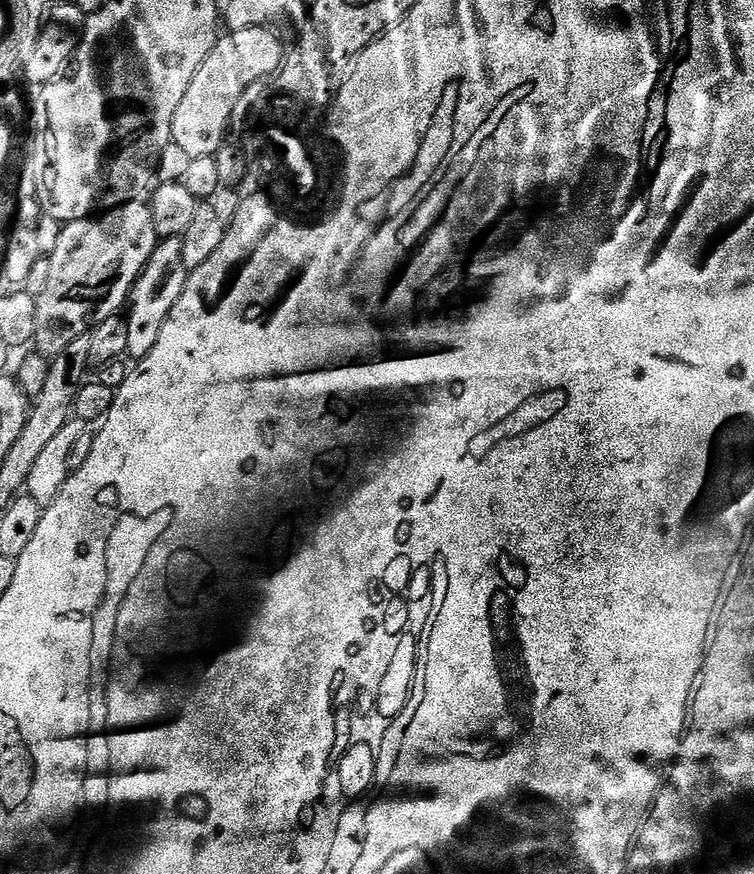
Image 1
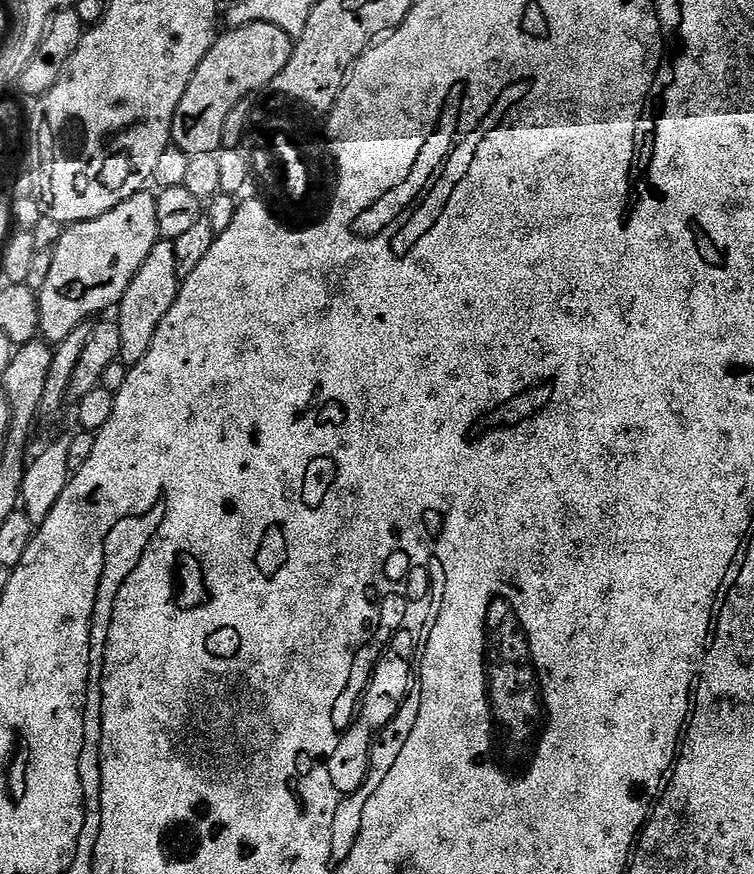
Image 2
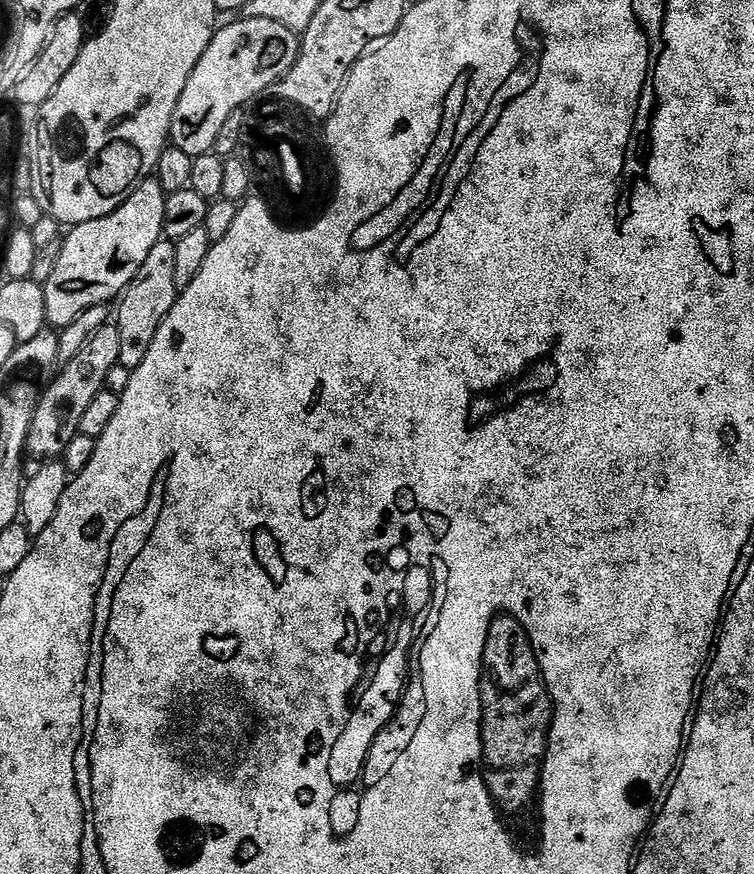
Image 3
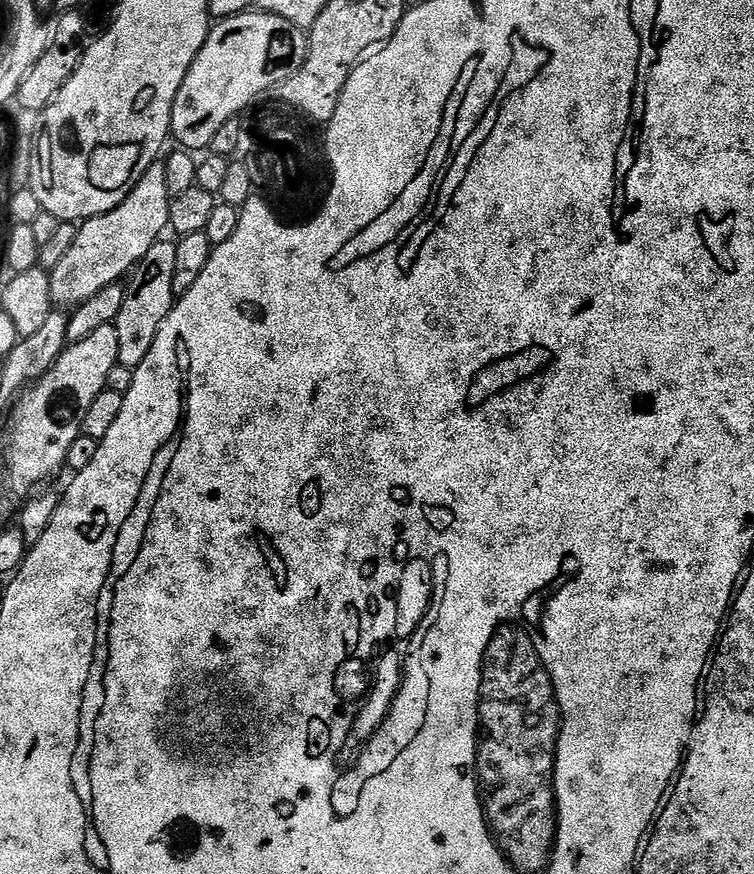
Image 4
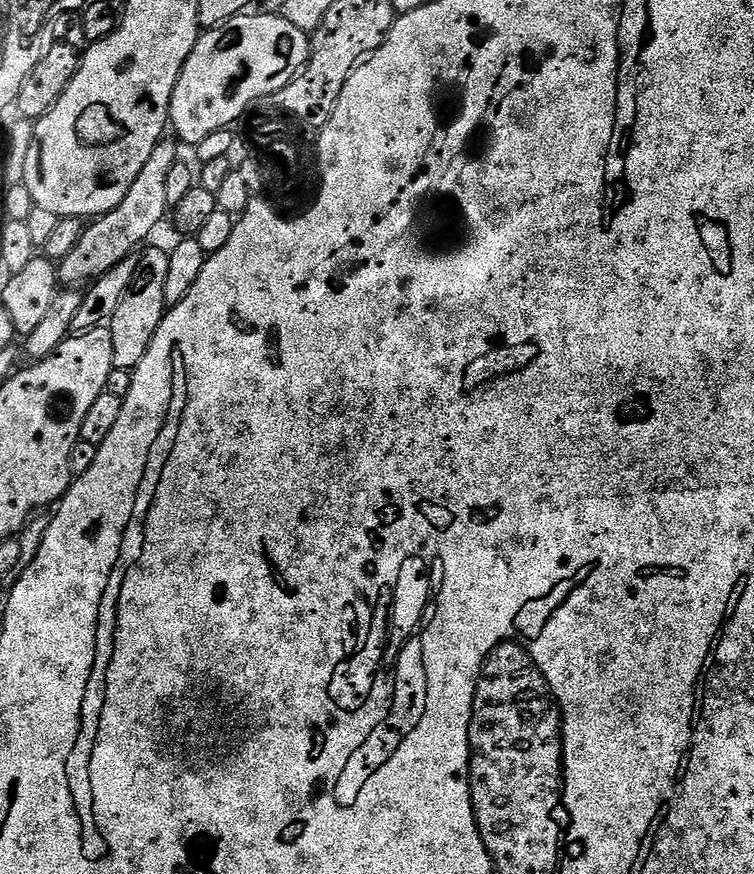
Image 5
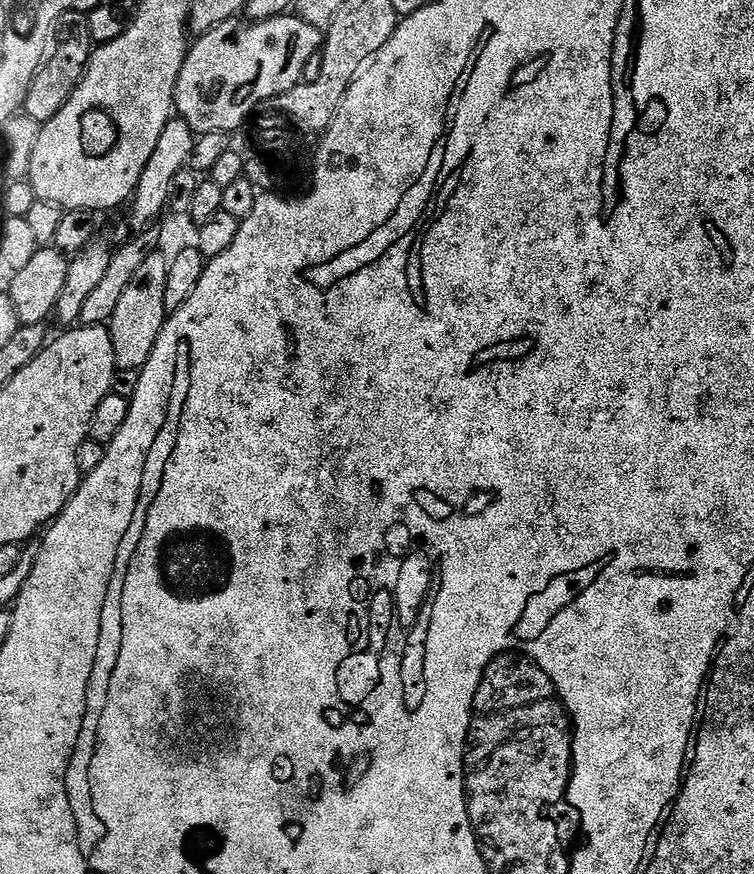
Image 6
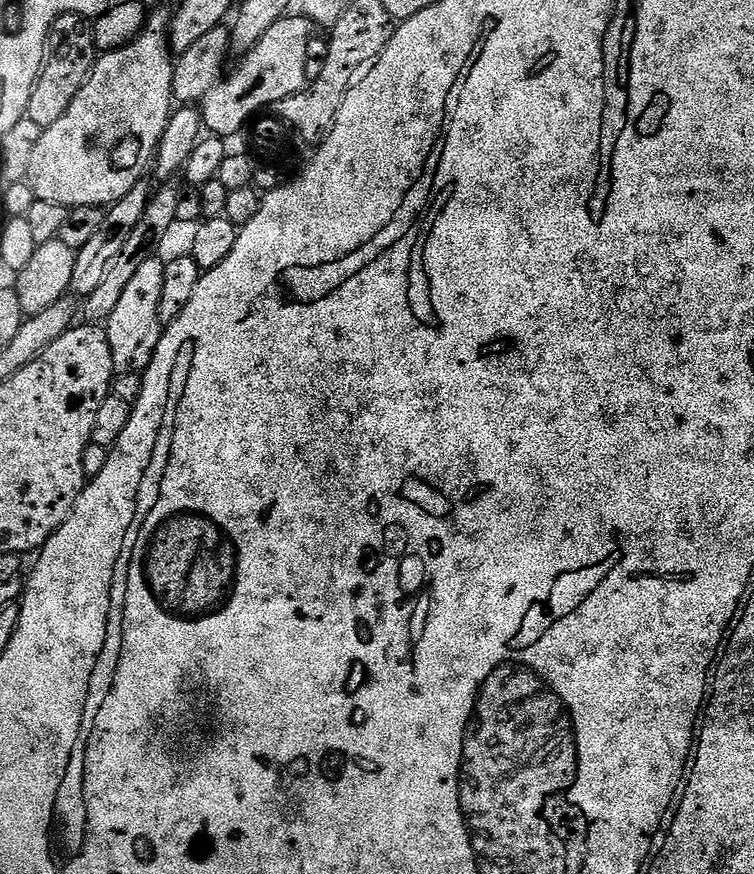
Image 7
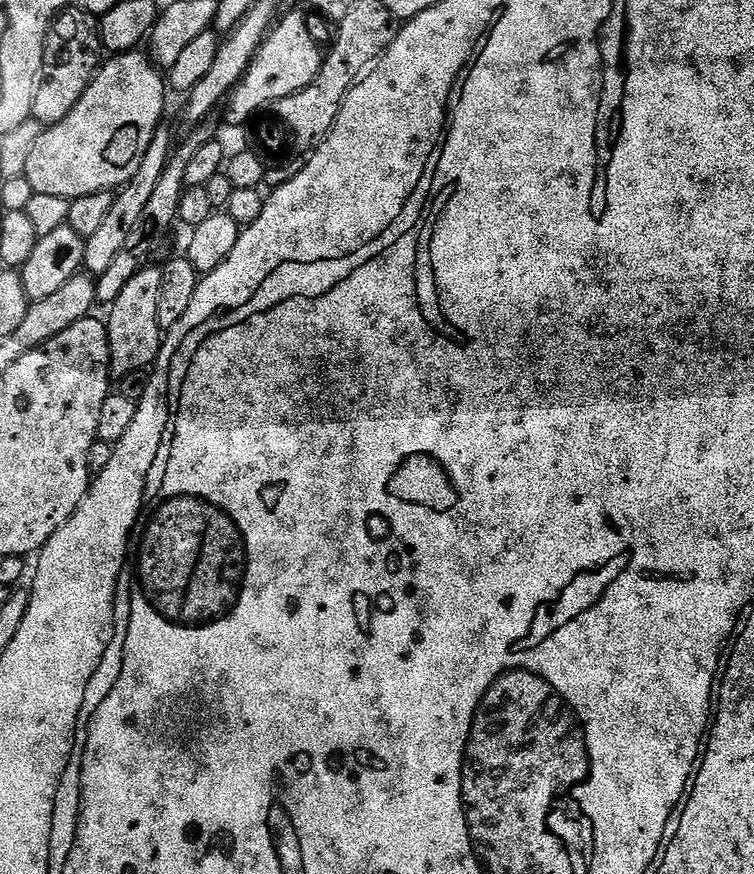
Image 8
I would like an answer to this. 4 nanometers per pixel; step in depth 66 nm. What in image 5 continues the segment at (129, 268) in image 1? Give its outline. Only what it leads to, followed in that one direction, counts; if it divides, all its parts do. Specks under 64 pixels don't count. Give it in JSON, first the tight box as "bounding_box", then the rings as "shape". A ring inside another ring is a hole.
{"bounding_box":[59,139,178,286],"shape":[[[171,139],[161,140],[154,154],[150,154],[150,162],[142,166],[142,174],[138,174],[138,182],[130,186],[130,194],[122,198],[122,202],[114,211],[95,217],[85,227],[84,236],[78,246],[74,246],[74,250],[70,250],[70,254],[66,254],[66,258],[59,261],[61,285],[87,286],[99,280],[101,276],[114,270],[114,266],[118,266],[126,257],[133,255],[140,243],[148,242],[154,226],[169,215],[166,182],[170,179],[170,170],[174,170],[174,162],[178,159],[177,141]]]}

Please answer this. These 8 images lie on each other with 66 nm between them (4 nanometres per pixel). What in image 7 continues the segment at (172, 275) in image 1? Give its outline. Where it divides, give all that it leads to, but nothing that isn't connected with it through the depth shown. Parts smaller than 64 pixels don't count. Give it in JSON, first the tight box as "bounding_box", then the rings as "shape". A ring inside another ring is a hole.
{"bounding_box":[106,258,164,374],"shape":[[[157,258],[142,262],[141,268],[134,273],[134,279],[126,286],[114,314],[110,314],[106,322],[112,367],[116,372],[143,374],[158,350],[158,342],[162,335],[162,325],[158,318],[158,302],[162,298],[164,265],[163,261]]]}

